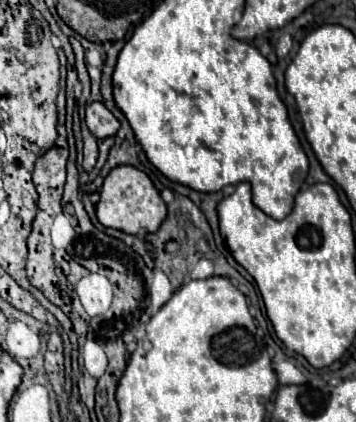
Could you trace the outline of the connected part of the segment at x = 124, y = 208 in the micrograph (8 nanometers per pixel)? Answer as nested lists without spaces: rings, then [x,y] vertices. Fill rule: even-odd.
[[[118,165],[108,173],[102,185],[100,201],[96,205],[96,217],[106,227],[114,227],[136,237],[146,237],[148,233],[154,233],[166,219],[166,203],[144,171],[132,165]]]

